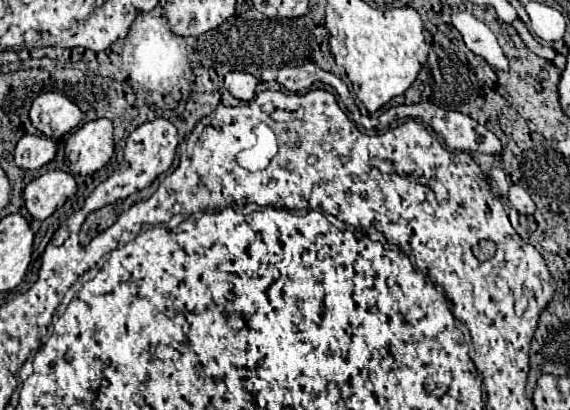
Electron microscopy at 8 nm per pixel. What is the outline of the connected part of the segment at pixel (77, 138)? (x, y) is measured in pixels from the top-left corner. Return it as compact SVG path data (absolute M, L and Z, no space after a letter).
M98 118L82 124L66 140L66 160L74 174L92 174L114 156L112 120Z

